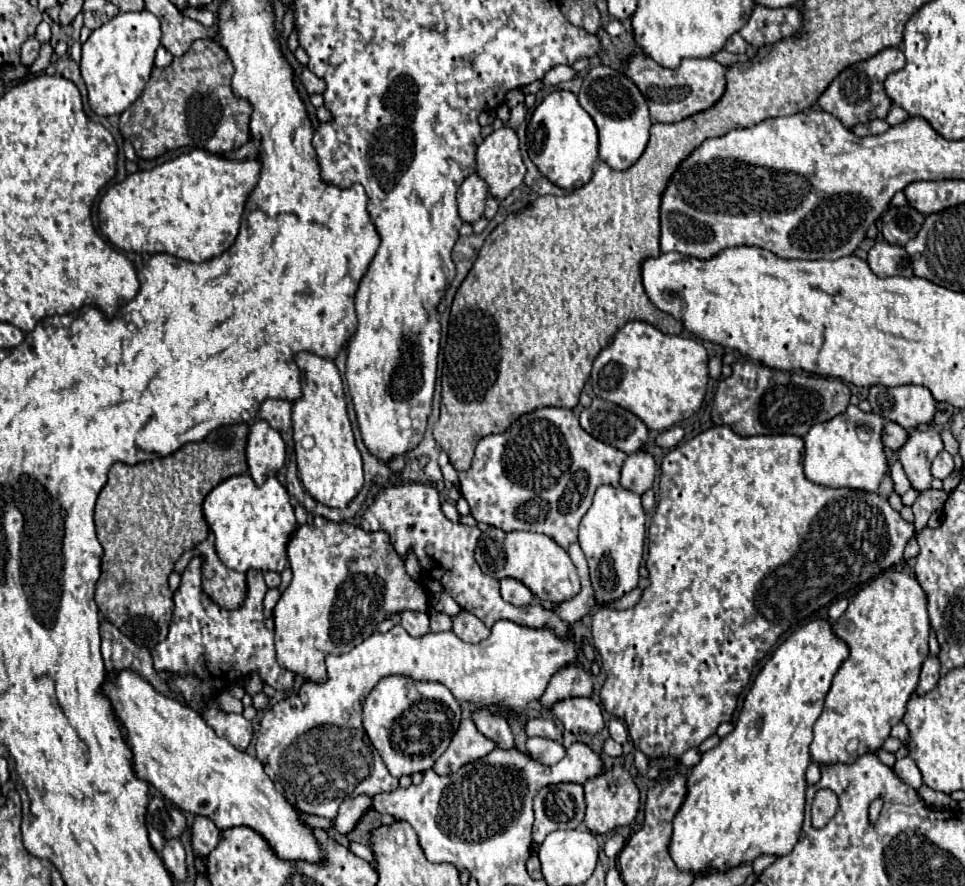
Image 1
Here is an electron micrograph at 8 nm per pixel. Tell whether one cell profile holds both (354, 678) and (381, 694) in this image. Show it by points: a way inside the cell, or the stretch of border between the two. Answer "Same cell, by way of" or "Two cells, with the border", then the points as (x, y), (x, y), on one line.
Two cells, with the border (376, 749), (372, 745), (362, 723), (365, 700), (372, 692), (372, 689), (384, 677), (404, 676), (412, 679)

